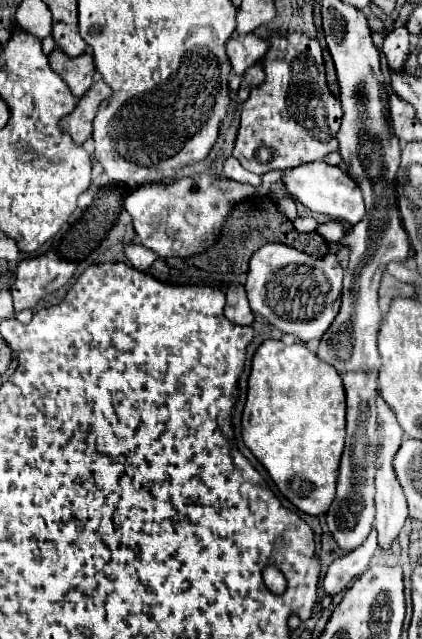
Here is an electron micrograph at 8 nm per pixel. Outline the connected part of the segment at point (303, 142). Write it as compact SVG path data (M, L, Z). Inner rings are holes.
M291 33L275 35L269 43L271 47L263 57L265 81L251 91L249 99L243 103L241 125L233 149L233 157L251 173L267 173L273 169L287 171L337 151L335 133L343 115L339 101L327 87L317 39Z

